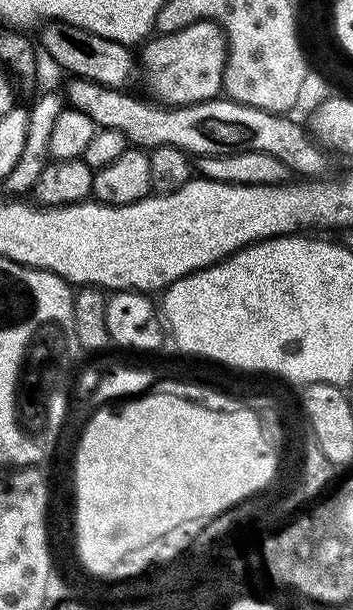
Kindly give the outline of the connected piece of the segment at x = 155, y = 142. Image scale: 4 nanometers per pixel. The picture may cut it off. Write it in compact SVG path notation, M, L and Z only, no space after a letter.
M75 78L67 82L67 103L82 110L82 114L90 114L97 129L109 128L121 132L129 145L145 150L174 146L192 158L258 150L258 154L274 154L274 158L281 159L291 173L302 178L322 178L329 173L331 155L313 140L305 127L303 129L287 115L246 106L243 99L217 98L169 108L155 102L146 104L131 96L128 90L107 88L98 82Z

